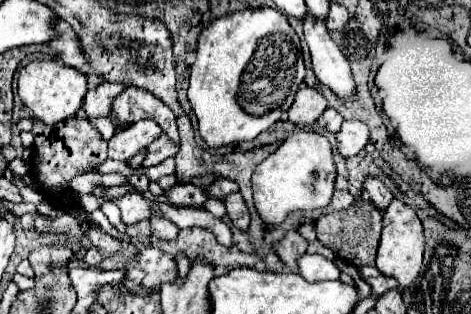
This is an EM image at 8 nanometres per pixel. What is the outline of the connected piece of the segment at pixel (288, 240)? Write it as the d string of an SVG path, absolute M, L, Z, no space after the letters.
M288 231L278 243L274 243L274 251L278 253L278 257L282 259L282 263L286 267L290 267L290 271L298 273L298 265L296 265L296 257L300 257L308 247L308 241L300 237L300 233L296 231Z

